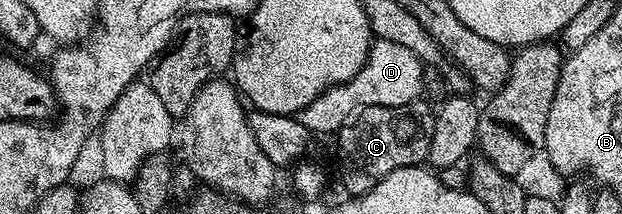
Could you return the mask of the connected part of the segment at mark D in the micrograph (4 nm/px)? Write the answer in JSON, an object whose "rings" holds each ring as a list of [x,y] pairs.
{"rings":[[[377,38],[374,43],[367,50],[365,62],[353,79],[325,90],[301,110],[301,121],[314,135],[336,135],[346,116],[361,106],[408,106],[416,103],[427,73],[421,59],[411,52],[411,48],[403,48],[403,44],[395,44],[386,38]]]}

